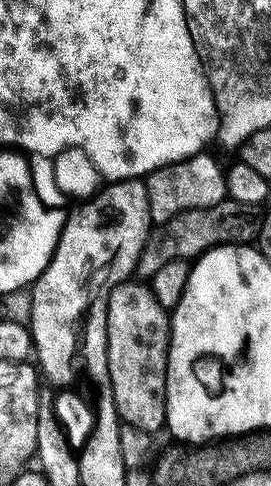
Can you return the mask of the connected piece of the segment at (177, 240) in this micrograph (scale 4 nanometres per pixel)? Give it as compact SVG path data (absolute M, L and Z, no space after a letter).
M225 198L223 203L210 209L190 209L178 217L159 224L149 234L144 252L135 269L137 276L150 277L158 273L162 265L170 265L170 261L183 259L195 261L215 247L230 247L233 245L248 245L254 239L254 209L250 205L242 205L242 201Z

